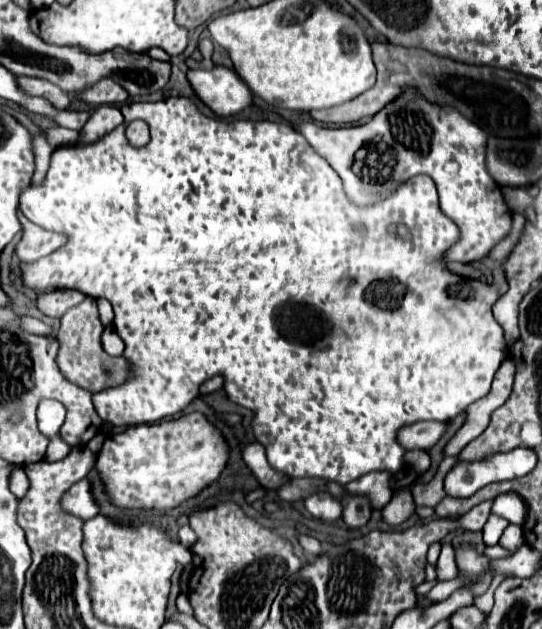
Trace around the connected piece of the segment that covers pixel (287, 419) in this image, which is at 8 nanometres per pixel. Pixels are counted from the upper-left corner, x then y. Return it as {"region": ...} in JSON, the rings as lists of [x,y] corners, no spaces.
{"region":[[[169,98],[169,100],[163,100],[163,102],[129,102],[129,104],[123,104],[121,106],[121,112],[123,112],[123,118],[125,122],[131,122],[131,120],[145,120],[149,124],[149,130],[151,130],[151,140],[149,144],[145,144],[143,148],[133,148],[127,144],[127,138],[125,138],[125,124],[117,126],[111,134],[103,136],[101,140],[93,142],[93,144],[67,144],[67,146],[61,146],[57,148],[53,154],[51,154],[51,164],[49,164],[49,170],[45,174],[45,180],[41,184],[29,184],[21,196],[19,196],[19,210],[23,212],[23,216],[27,220],[31,220],[33,224],[45,228],[45,230],[53,230],[53,232],[65,232],[65,236],[69,238],[65,246],[57,248],[51,256],[47,258],[41,258],[39,262],[33,262],[31,266],[27,264],[21,264],[23,266],[23,282],[29,286],[29,288],[47,288],[47,286],[57,286],[57,288],[73,288],[73,290],[79,290],[91,298],[105,298],[113,304],[113,310],[115,310],[115,320],[113,320],[113,326],[117,330],[117,334],[121,336],[121,340],[125,342],[125,352],[123,356],[127,358],[127,362],[131,364],[131,370],[129,370],[129,378],[125,380],[125,384],[121,386],[115,386],[115,388],[107,388],[103,392],[97,392],[93,394],[93,404],[95,404],[95,410],[97,414],[115,424],[115,426],[131,426],[131,424],[151,424],[151,422],[159,422],[171,414],[177,414],[181,412],[197,394],[199,394],[199,386],[213,378],[213,376],[223,376],[223,390],[227,394],[227,398],[247,410],[253,412],[253,420],[251,420],[251,428],[253,428],[253,436],[257,442],[261,442],[265,446],[265,452],[267,452],[267,460],[271,464],[273,470],[277,472],[283,472],[287,474],[289,478],[321,478],[321,480],[329,480],[329,482],[337,482],[337,484],[349,484],[369,472],[389,472],[391,476],[399,474],[405,470],[405,448],[399,446],[397,442],[397,434],[403,426],[409,426],[409,424],[415,424],[419,420],[449,420],[449,418],[455,418],[459,416],[463,410],[467,410],[467,406],[471,406],[475,400],[483,398],[489,388],[491,388],[491,380],[499,368],[499,364],[503,362],[503,358],[507,356],[507,346],[505,346],[505,340],[503,340],[503,328],[495,322],[493,314],[491,314],[491,306],[495,304],[495,300],[501,296],[499,294],[499,288],[497,286],[491,286],[491,284],[483,284],[479,280],[469,280],[469,278],[463,278],[455,272],[451,272],[447,268],[447,262],[443,260],[445,252],[459,240],[459,228],[455,222],[451,222],[445,214],[441,214],[439,210],[439,202],[431,202],[431,186],[399,186],[391,196],[383,198],[383,200],[377,200],[375,204],[369,204],[369,206],[357,206],[353,204],[347,194],[343,192],[343,182],[339,178],[339,174],[327,164],[325,158],[321,158],[309,144],[307,140],[295,132],[291,126],[287,124],[279,124],[279,122],[269,122],[269,120],[233,120],[233,122],[225,122],[225,120],[215,120],[215,118],[207,118],[205,114],[199,112],[199,108],[189,100],[189,98]]]}

